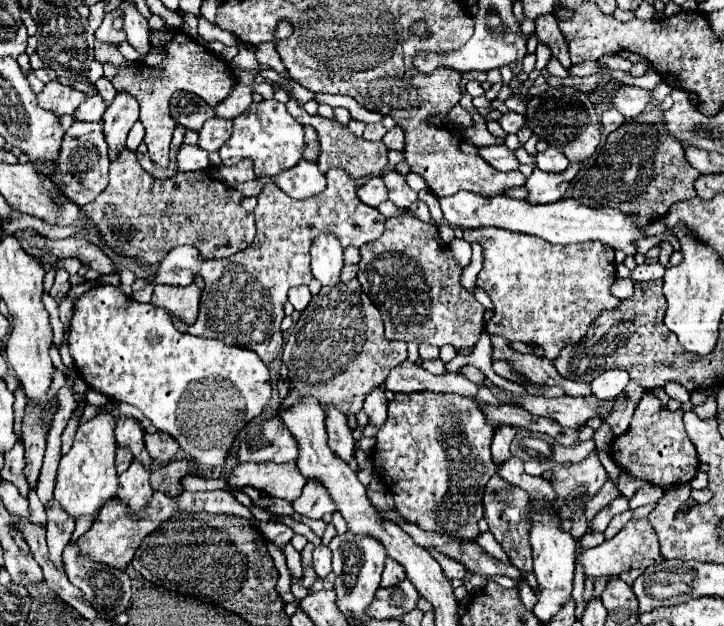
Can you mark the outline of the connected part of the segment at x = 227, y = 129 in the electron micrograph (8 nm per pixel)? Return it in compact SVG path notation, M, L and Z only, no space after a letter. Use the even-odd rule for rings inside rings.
M208 119L198 133L198 147L204 151L218 151L222 143L226 143L228 135L232 135L232 121L228 119Z

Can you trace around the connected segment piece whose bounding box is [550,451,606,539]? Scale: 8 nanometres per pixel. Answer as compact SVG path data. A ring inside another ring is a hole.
M594 451L594 455L588 455L588 459L582 459L580 463L554 463L552 471L554 475L550 481L558 493L560 517L574 521L570 533L574 539L578 539L588 529L588 523L584 519L584 503L606 481L606 471L600 463L598 451Z

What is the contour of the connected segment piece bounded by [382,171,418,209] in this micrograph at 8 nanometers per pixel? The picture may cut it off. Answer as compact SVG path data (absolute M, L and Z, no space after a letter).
M388 171L382 175L386 187L388 187L388 195L390 195L390 201L400 207L400 209L408 209L414 201L418 201L418 195L416 191L412 191L406 183L406 179L398 173L398 171Z

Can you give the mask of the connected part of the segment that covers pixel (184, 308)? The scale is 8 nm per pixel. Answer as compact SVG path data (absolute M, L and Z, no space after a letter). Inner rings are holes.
M196 283L188 287L174 287L174 285L154 287L152 305L166 309L186 325L194 325L198 317L198 303L200 303L200 289Z

